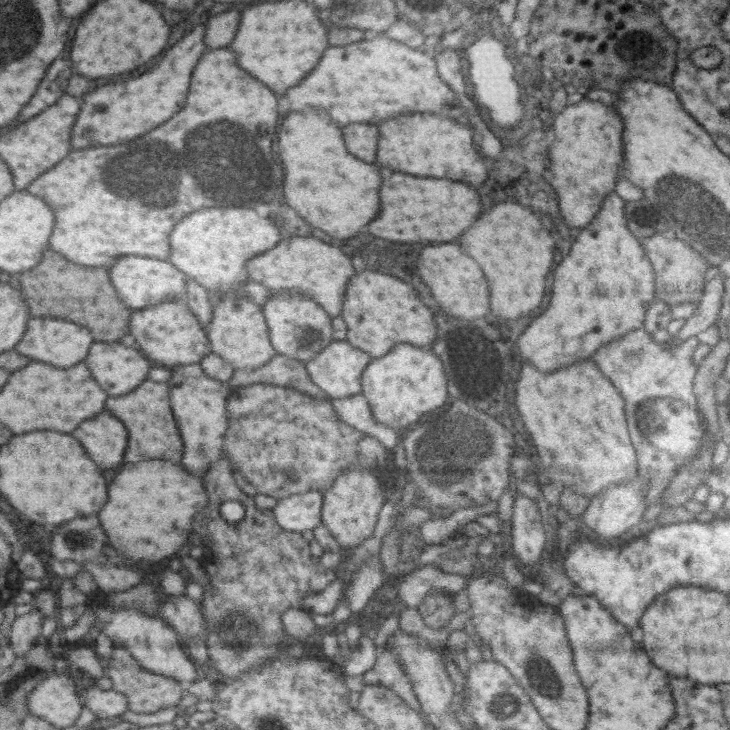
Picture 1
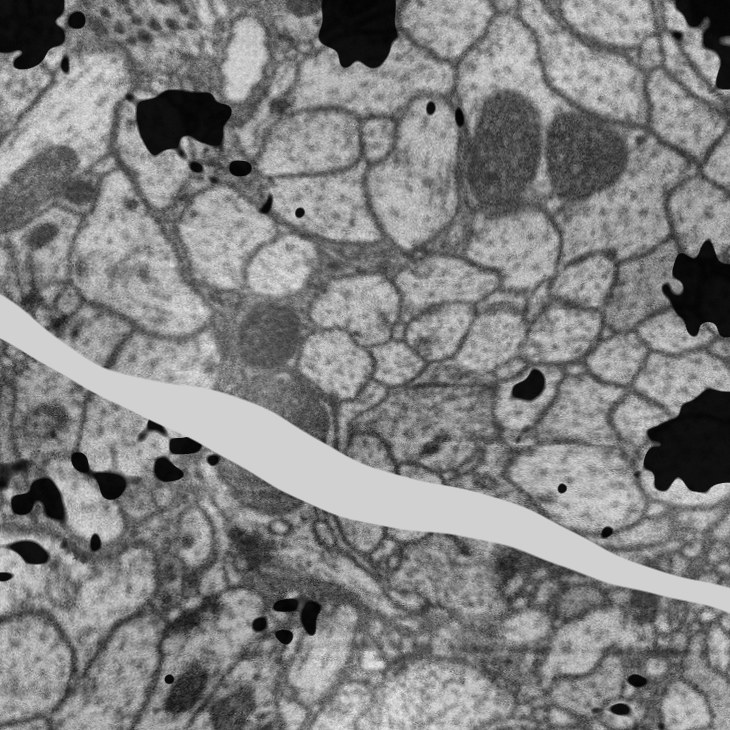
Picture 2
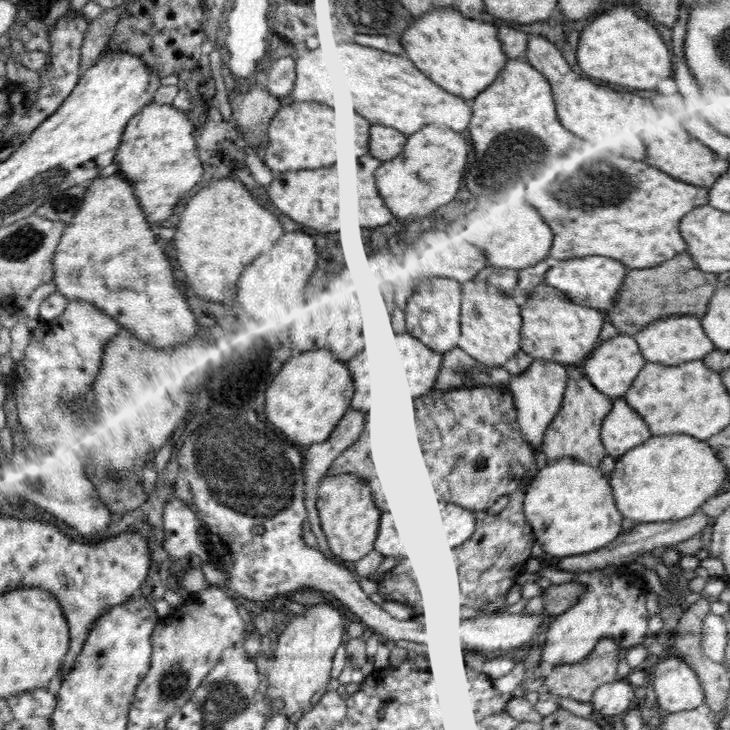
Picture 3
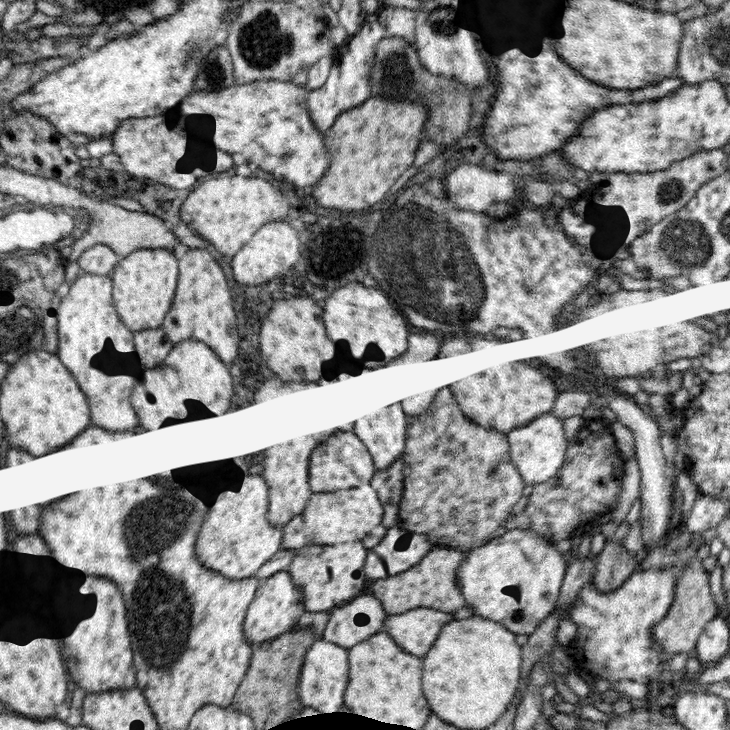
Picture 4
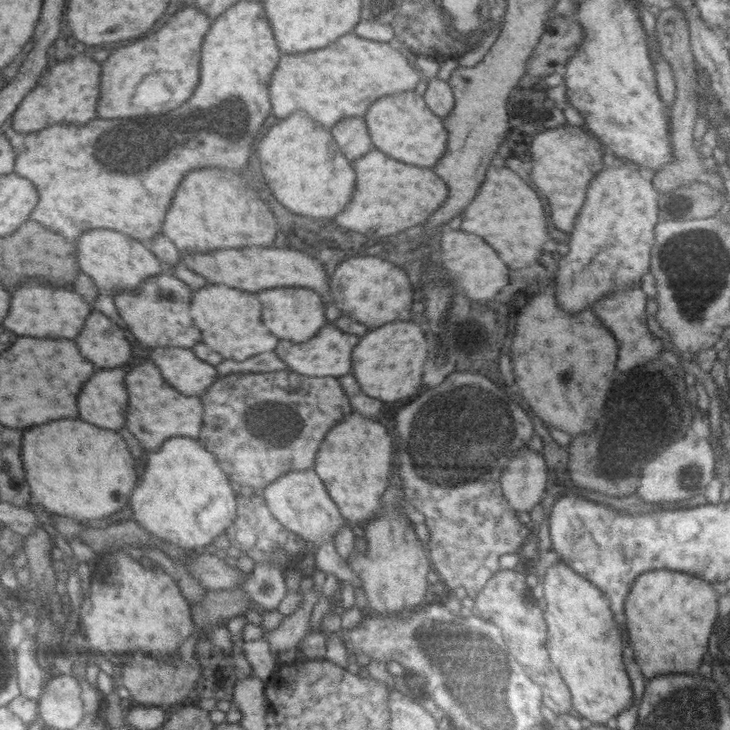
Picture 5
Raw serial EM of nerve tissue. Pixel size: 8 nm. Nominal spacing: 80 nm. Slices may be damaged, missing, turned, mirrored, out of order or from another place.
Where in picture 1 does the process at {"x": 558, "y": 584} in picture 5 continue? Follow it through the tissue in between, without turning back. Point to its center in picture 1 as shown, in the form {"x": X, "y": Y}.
{"x": 632, "y": 700}

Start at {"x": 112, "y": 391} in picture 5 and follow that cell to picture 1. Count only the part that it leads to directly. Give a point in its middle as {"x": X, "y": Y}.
{"x": 107, "y": 438}

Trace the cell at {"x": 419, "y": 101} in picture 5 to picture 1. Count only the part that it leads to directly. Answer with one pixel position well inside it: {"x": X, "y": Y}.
{"x": 431, "y": 145}

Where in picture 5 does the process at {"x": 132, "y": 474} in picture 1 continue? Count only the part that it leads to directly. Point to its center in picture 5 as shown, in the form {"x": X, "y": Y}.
{"x": 183, "y": 477}

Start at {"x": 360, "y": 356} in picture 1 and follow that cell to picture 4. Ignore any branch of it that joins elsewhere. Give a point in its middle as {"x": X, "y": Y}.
{"x": 382, "y": 427}

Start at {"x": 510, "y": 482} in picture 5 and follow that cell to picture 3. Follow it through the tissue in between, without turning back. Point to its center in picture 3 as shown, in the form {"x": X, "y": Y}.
{"x": 180, "y": 541}

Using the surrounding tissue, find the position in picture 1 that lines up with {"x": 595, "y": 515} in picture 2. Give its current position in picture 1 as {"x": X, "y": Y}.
{"x": 147, "y": 537}

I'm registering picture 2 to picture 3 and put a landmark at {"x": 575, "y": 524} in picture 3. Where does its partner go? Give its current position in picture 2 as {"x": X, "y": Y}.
{"x": 580, "y": 498}

